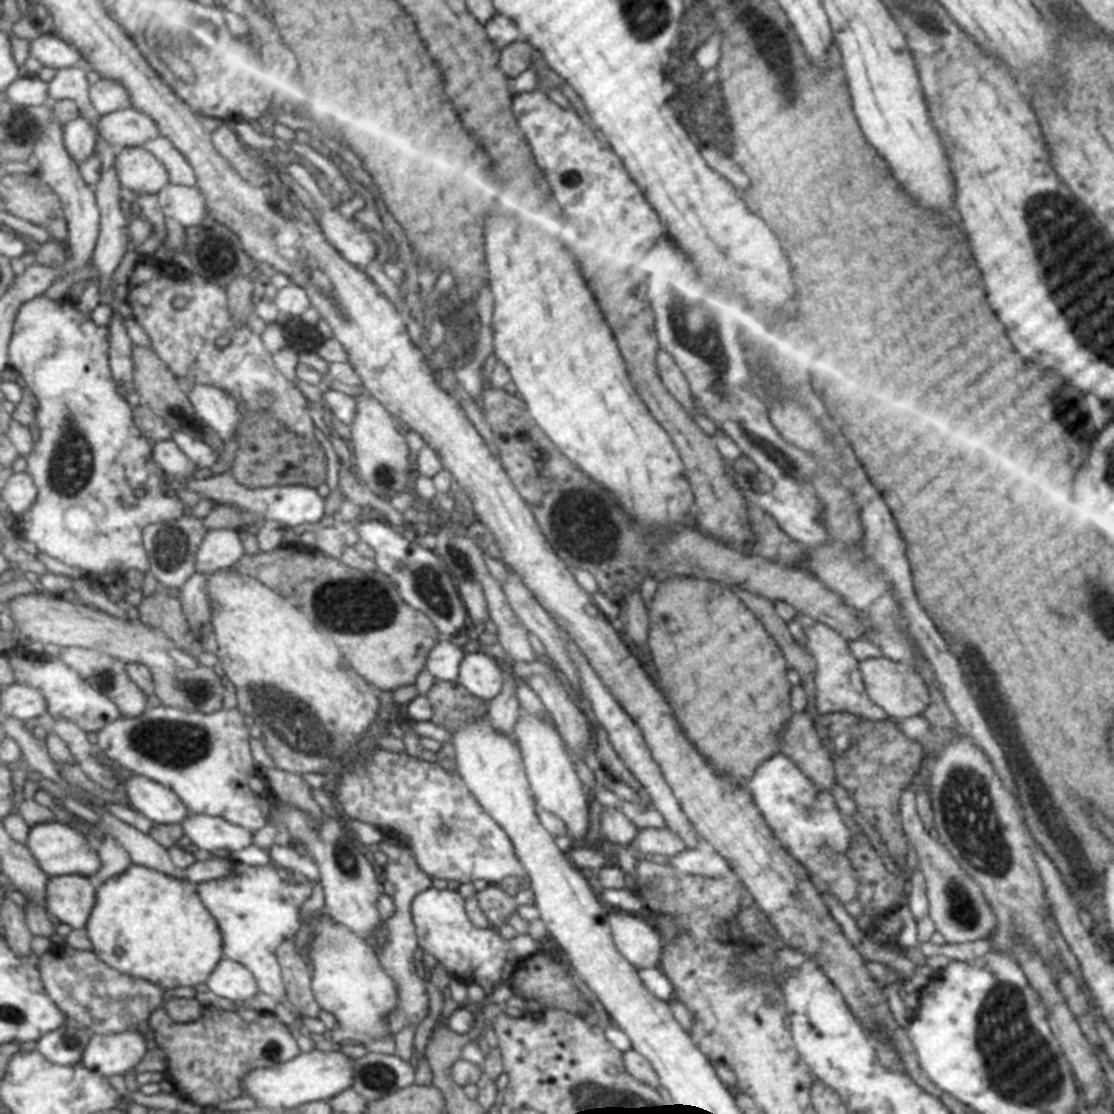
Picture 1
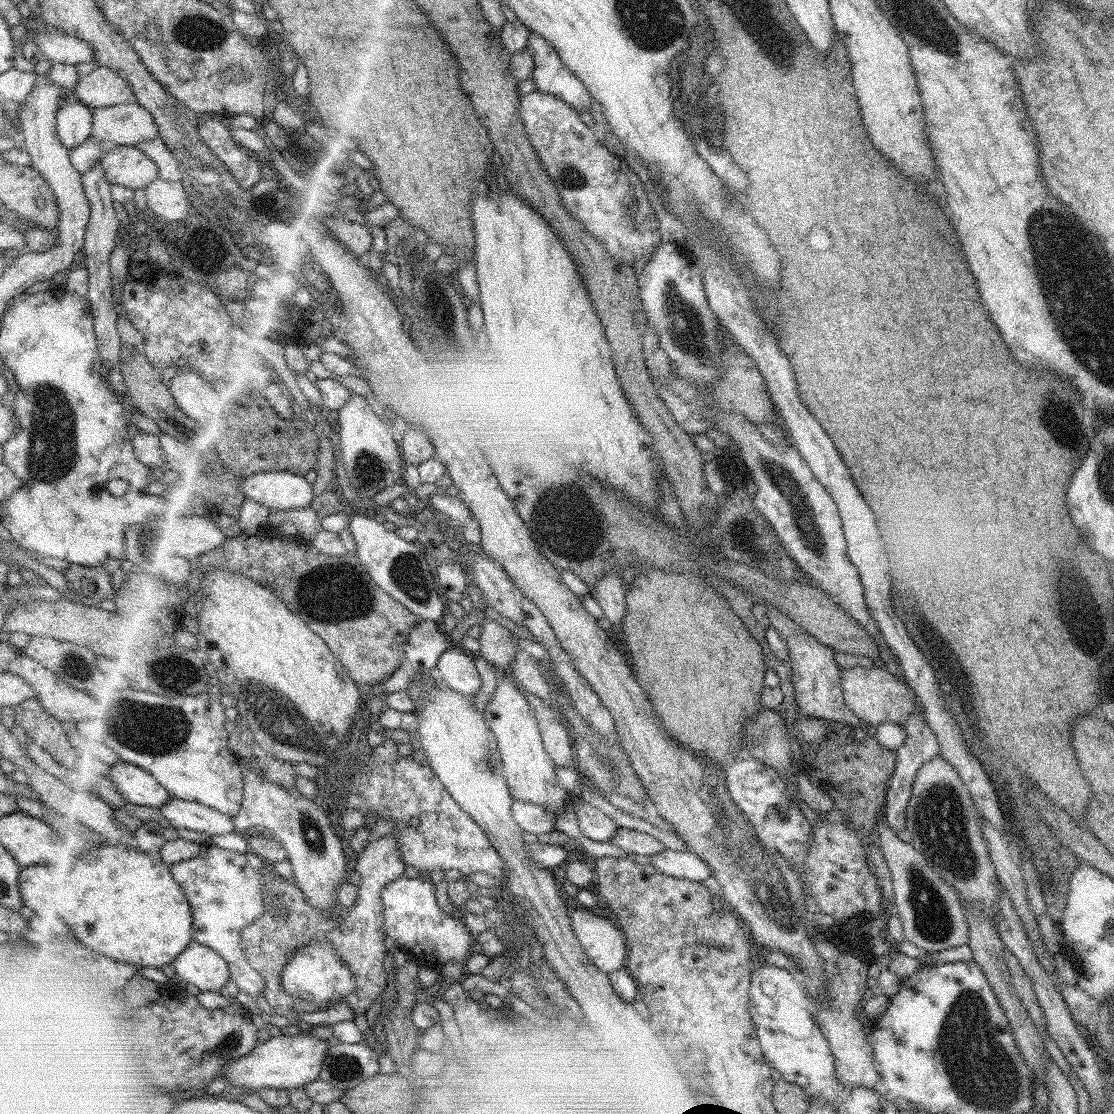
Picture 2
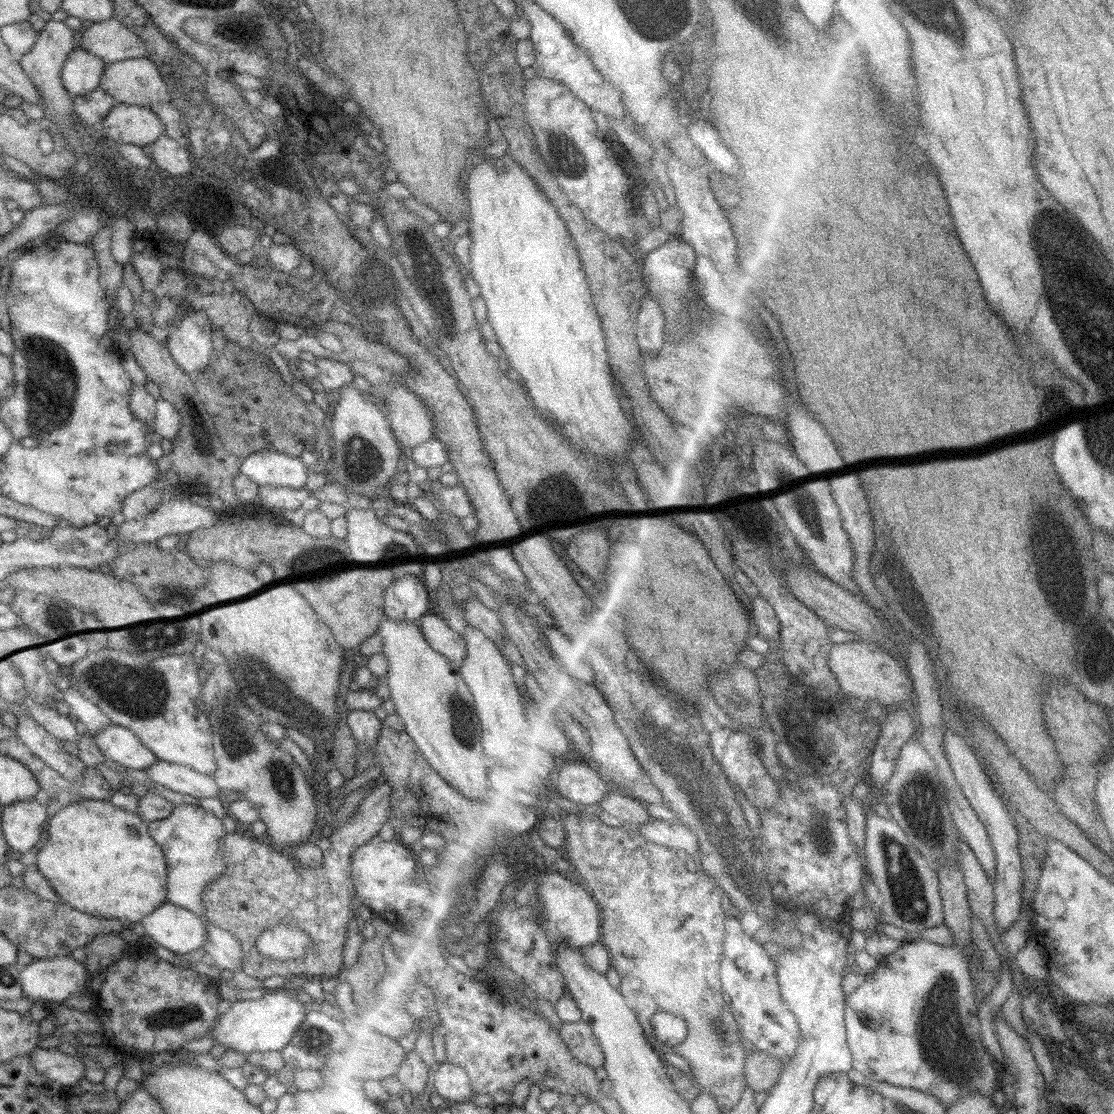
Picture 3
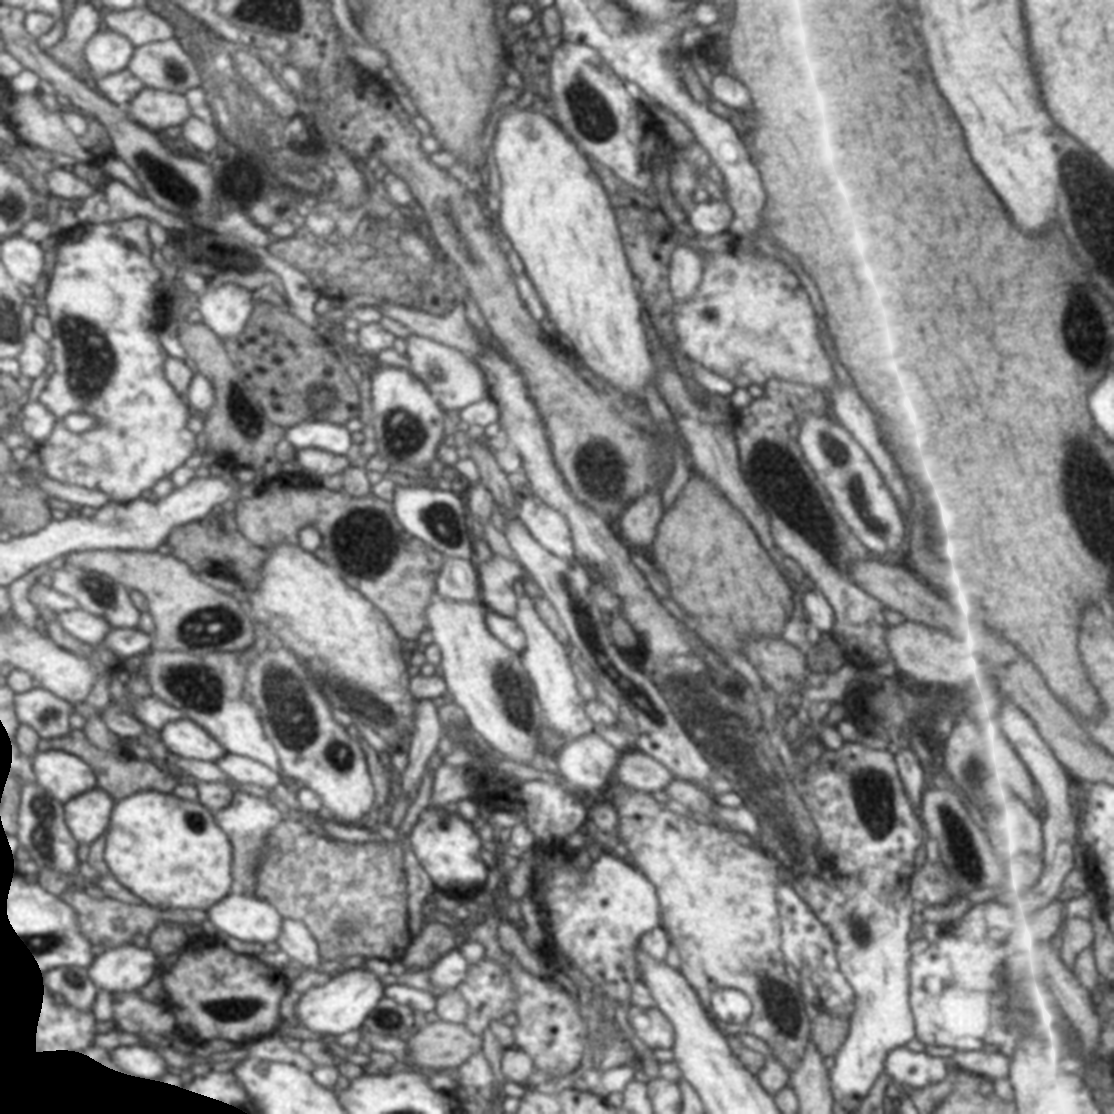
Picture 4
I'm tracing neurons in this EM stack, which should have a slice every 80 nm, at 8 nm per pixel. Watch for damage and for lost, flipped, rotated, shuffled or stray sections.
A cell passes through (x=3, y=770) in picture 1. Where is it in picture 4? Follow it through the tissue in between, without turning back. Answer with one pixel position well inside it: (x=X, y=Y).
(x=48, y=715)

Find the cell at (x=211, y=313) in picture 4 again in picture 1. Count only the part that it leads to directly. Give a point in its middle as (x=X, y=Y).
(x=217, y=409)

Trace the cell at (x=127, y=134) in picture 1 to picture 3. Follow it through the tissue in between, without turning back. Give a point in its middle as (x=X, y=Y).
(x=136, y=81)

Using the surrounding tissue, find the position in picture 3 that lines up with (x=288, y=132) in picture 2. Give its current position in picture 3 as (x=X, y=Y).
(x=295, y=94)

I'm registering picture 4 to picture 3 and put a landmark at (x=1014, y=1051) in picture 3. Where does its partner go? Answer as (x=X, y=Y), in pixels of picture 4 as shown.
(x=1074, y=1000)

